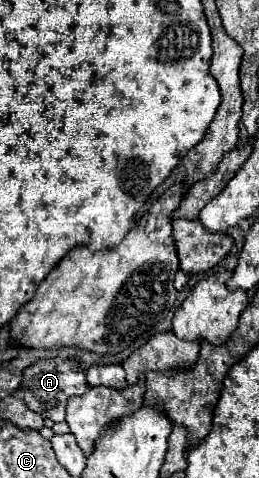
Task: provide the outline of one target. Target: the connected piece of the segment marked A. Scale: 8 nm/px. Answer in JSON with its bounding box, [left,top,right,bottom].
[22,360,88,422]

